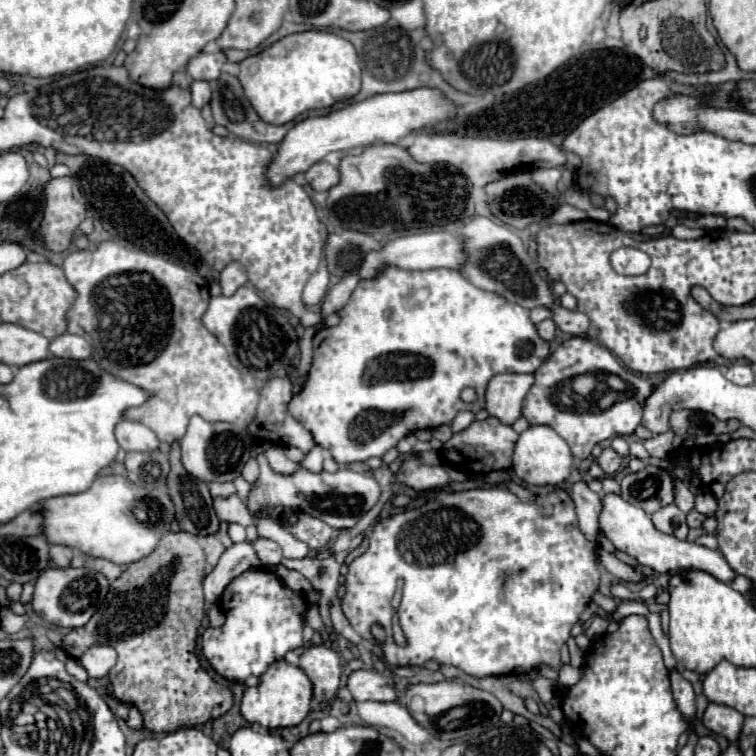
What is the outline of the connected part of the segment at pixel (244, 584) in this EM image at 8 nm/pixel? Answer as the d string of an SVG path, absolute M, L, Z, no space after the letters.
M252 568L232 578L218 604L226 622L218 628L206 628L200 646L212 670L230 682L244 684L250 676L262 676L270 664L304 644L302 630L308 600L304 594L284 586L280 578L266 568Z

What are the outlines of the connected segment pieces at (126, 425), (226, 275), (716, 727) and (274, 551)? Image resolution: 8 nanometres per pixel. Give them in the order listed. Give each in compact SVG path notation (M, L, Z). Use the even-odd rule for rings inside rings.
M120 420L114 428L114 436L116 436L116 442L120 444L120 448L124 448L126 452L130 452L130 450L132 452L154 452L154 450L158 450L156 434L140 422Z
M232 262L220 272L220 286L222 286L224 296L232 296L236 292L236 288L244 286L246 282L248 282L248 276L246 276L242 264Z
M710 702L708 708L704 710L704 716L702 716L702 724L708 730L728 738L730 742L734 742L738 738L742 722L744 722L744 716L740 712L736 712L730 706L716 704L716 702Z
M256 538L250 546L254 548L254 552L258 554L258 558L260 558L260 562L264 566L268 566L268 564L276 566L276 564L280 564L282 550L280 550L280 546L276 542L272 542L268 538Z

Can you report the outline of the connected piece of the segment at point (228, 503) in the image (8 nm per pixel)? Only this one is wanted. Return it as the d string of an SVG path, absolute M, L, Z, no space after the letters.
M238 494L226 496L226 498L212 498L214 504L214 512L218 516L218 520L222 522L238 522L242 526L250 526L254 524L254 516L248 514L244 502L238 498Z

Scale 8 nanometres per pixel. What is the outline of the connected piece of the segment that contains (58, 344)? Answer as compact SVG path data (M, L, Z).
M62 334L50 342L50 354L58 358L72 358L72 360L86 360L92 356L92 346L82 336L76 334Z

